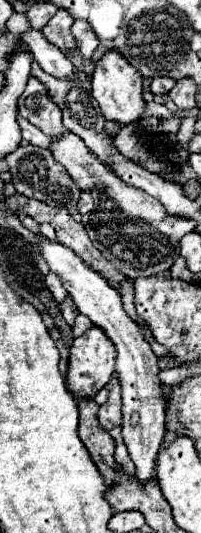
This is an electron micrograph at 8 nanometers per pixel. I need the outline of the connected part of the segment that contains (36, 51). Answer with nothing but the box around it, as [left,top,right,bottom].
[21,29,79,77]

